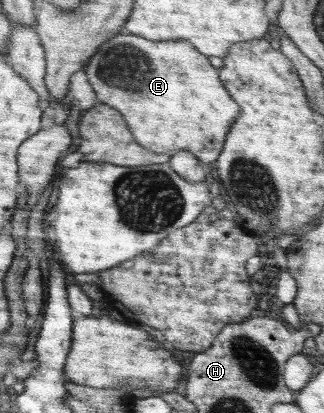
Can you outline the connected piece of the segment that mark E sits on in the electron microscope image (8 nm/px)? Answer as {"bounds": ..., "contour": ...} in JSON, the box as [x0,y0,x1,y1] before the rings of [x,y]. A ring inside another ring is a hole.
{"bounds":[85,34,240,164],"contour":[[[120,34],[103,42],[86,64],[85,72],[97,100],[115,108],[124,117],[135,142],[155,152],[172,156],[181,150],[191,152],[200,162],[210,164],[222,152],[228,128],[234,124],[240,106],[226,92],[218,70],[211,66],[208,57],[184,40],[154,42],[142,36]]]}

